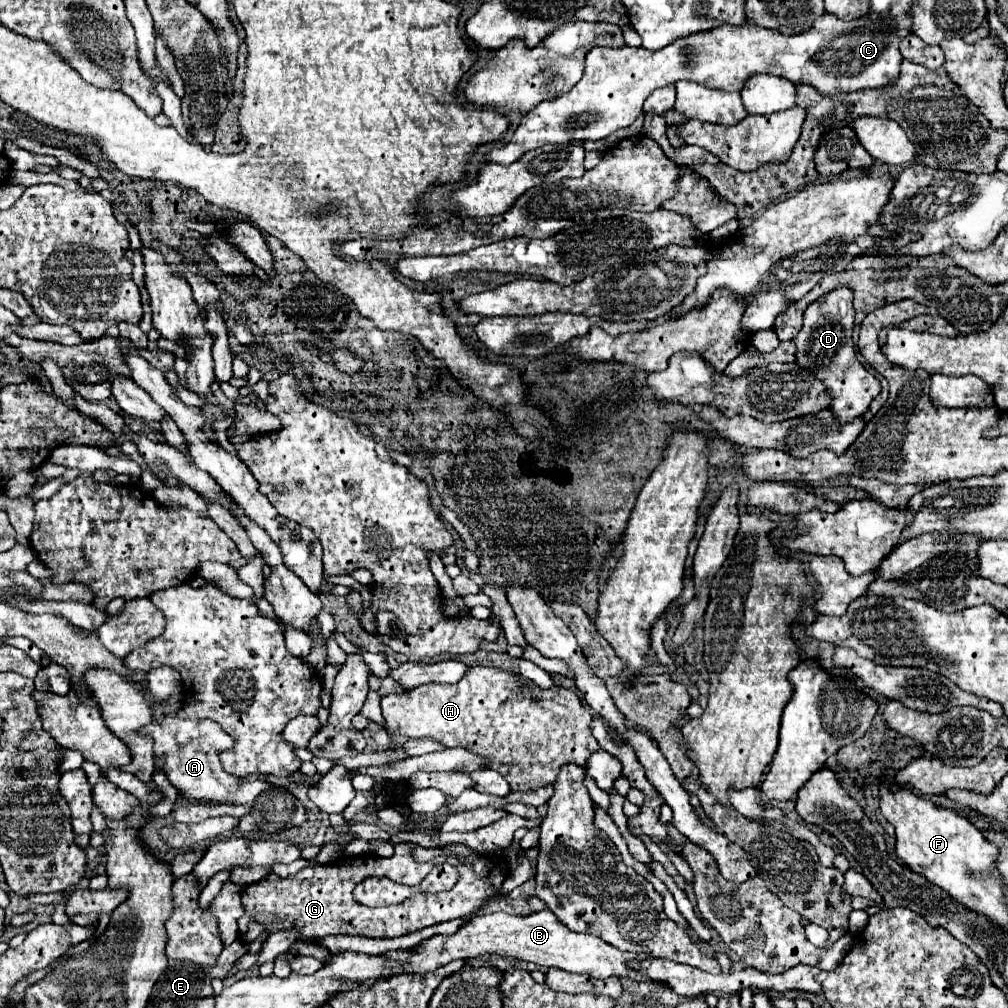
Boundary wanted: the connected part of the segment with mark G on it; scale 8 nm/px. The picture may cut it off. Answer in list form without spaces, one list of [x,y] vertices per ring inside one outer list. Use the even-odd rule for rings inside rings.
[[[398,843],[394,845],[394,855],[390,859],[382,859],[378,855],[358,855],[346,859],[340,857],[338,863],[328,863],[328,865],[310,865],[300,869],[294,875],[288,877],[278,877],[274,873],[266,875],[264,879],[248,885],[242,889],[242,903],[246,913],[240,917],[240,939],[242,941],[252,941],[260,937],[264,931],[278,931],[278,929],[288,929],[290,923],[300,925],[302,929],[302,941],[308,939],[322,939],[326,935],[336,935],[336,933],[346,933],[346,935],[364,935],[364,937],[400,937],[436,923],[444,923],[450,919],[466,919],[470,917],[476,909],[484,907],[488,899],[498,897],[502,883],[510,875],[508,869],[508,859],[504,855],[476,855],[476,859],[468,865],[460,861],[454,855],[440,855],[440,863],[450,861],[458,871],[460,871],[460,881],[454,885],[454,889],[446,893],[414,893],[412,897],[404,899],[398,905],[388,905],[388,907],[378,907],[370,909],[364,905],[358,905],[352,897],[352,889],[366,877],[388,877],[393,881],[403,885],[416,885],[422,881],[422,877],[428,875],[432,869],[432,861],[418,863],[412,853],[412,843]],[[254,913],[270,913],[278,915],[276,921],[280,921],[280,915],[288,915],[280,923],[264,925],[254,921]]]

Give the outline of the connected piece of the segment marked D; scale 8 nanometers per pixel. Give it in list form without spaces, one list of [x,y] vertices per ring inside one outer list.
[[[838,287],[812,303],[804,313],[804,327],[796,335],[794,343],[798,347],[796,363],[808,367],[834,395],[830,411],[840,419],[840,423],[862,417],[868,411],[872,399],[880,393],[880,381],[866,371],[866,367],[858,361],[852,329],[854,329],[854,307],[852,307],[852,291],[846,287]]]

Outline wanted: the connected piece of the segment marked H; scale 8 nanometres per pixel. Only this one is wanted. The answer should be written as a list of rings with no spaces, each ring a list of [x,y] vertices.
[[[472,667],[468,675],[456,685],[428,683],[400,695],[384,695],[380,699],[382,715],[392,731],[398,731],[406,739],[430,737],[446,747],[464,747],[482,759],[488,767],[498,771],[510,783],[512,791],[534,791],[548,783],[554,783],[560,767],[574,763],[586,767],[592,753],[600,751],[598,741],[592,737],[590,709],[580,701],[580,697],[564,687],[540,689],[536,687],[536,699],[530,689],[520,687],[520,677],[506,669],[496,667]]]

